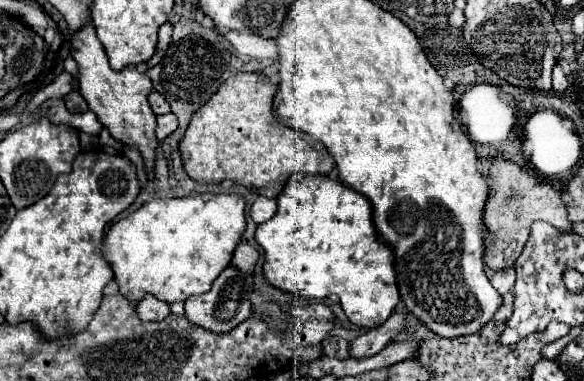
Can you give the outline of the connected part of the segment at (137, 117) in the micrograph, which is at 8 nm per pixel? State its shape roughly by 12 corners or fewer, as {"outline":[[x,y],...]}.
{"outline":[[95,27],[73,33],[79,93],[153,169],[151,79],[109,67]]}

